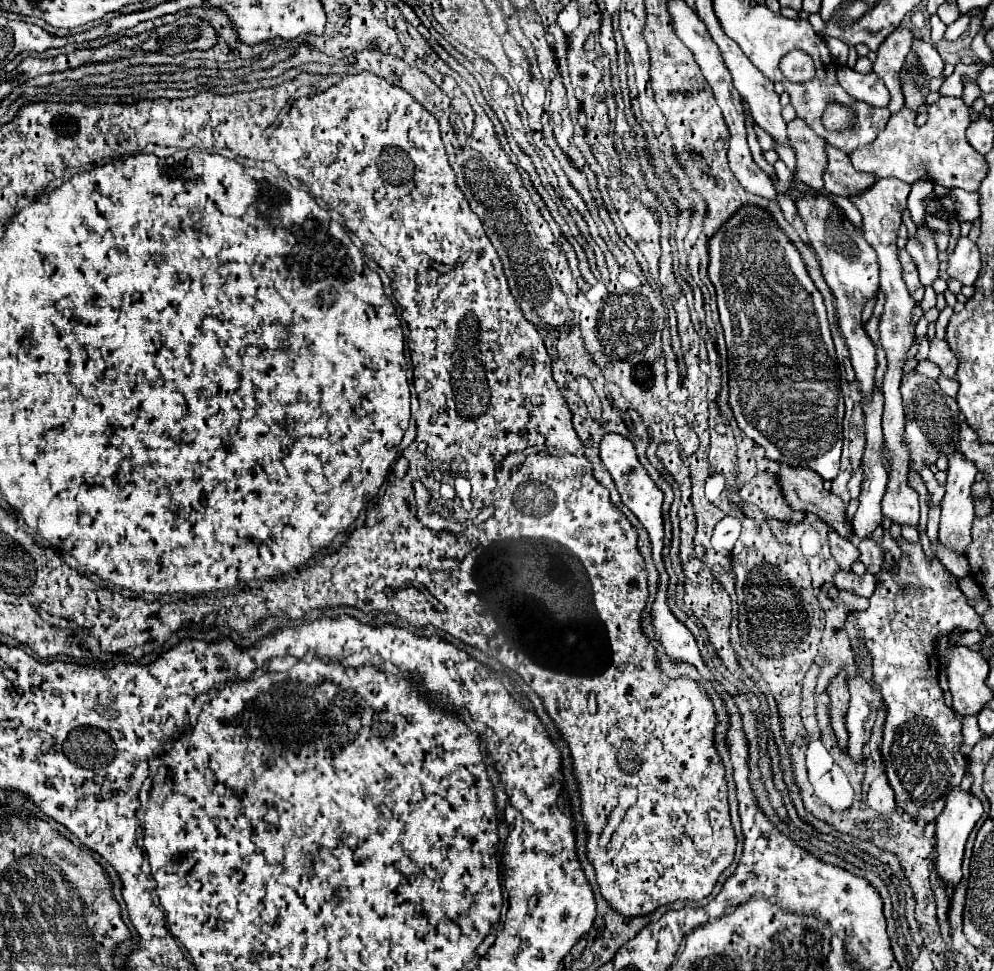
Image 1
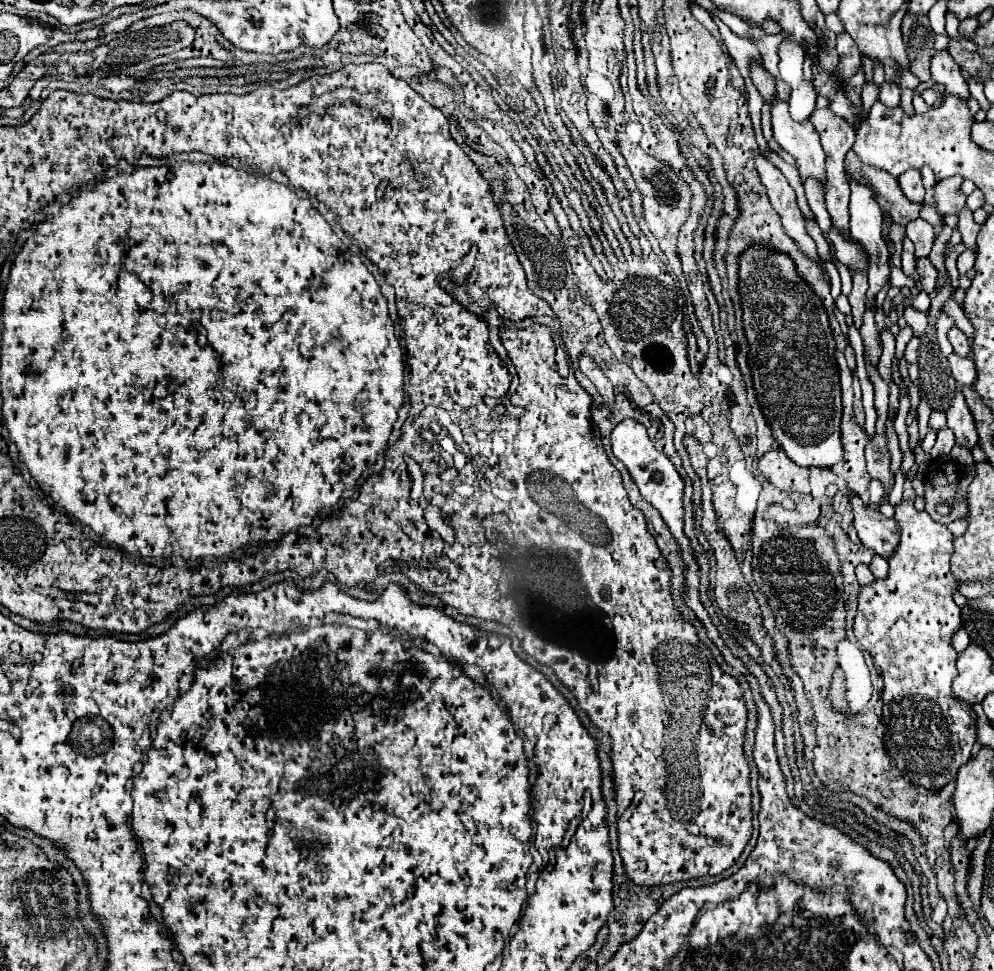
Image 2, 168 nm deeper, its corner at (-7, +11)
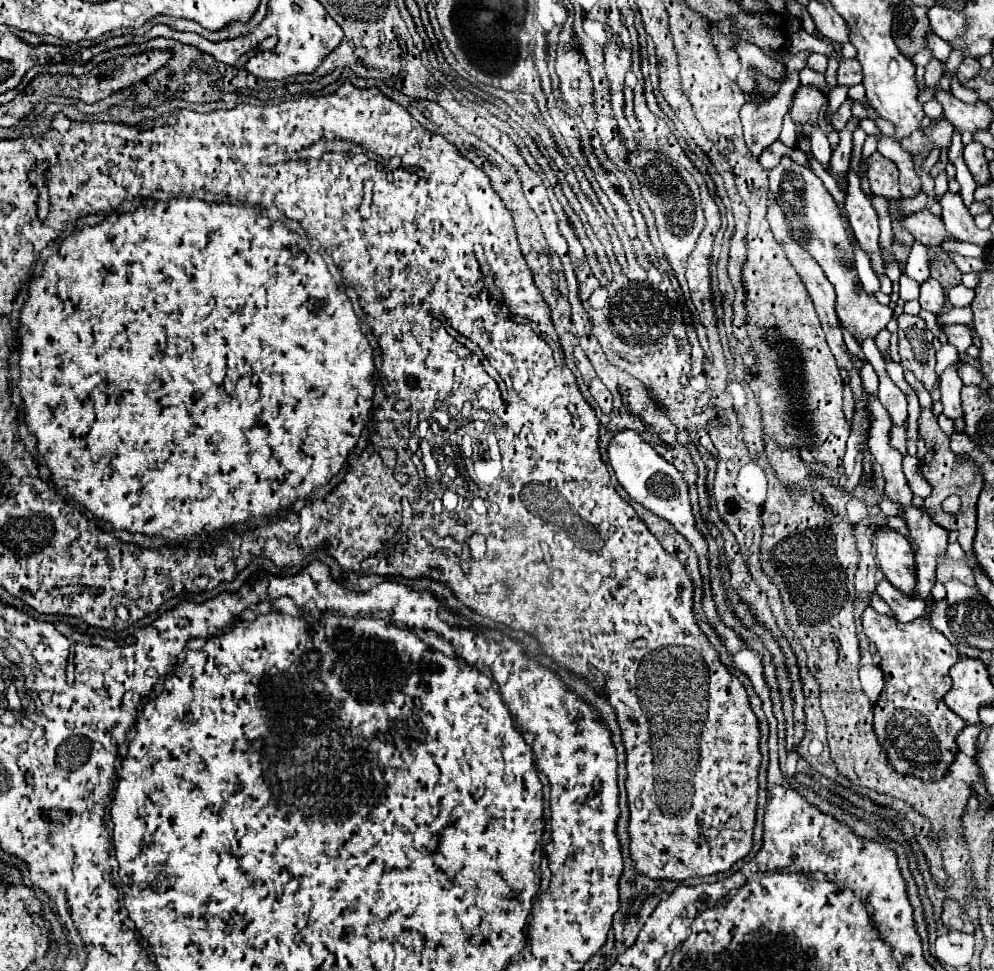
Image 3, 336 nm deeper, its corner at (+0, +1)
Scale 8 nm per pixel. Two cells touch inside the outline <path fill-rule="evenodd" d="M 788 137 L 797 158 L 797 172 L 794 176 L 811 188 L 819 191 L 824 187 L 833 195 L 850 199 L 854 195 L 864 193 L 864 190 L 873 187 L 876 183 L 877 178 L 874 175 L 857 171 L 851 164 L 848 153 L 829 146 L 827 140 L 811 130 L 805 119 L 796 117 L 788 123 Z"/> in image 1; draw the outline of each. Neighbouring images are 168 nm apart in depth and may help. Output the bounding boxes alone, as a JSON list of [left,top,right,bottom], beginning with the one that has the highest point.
[[788,117,828,191],[823,145,877,198]]

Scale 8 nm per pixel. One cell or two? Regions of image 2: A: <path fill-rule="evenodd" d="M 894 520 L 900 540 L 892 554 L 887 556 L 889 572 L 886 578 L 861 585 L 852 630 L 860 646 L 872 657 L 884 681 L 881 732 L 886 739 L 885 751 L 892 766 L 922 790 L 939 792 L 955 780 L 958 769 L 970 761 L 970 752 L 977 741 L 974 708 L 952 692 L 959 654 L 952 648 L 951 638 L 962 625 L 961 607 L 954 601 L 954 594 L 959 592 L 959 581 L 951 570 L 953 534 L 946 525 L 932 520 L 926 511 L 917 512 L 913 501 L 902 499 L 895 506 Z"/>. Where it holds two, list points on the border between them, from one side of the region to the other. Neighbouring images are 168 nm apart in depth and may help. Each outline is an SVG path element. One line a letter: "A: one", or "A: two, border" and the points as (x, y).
A: one

